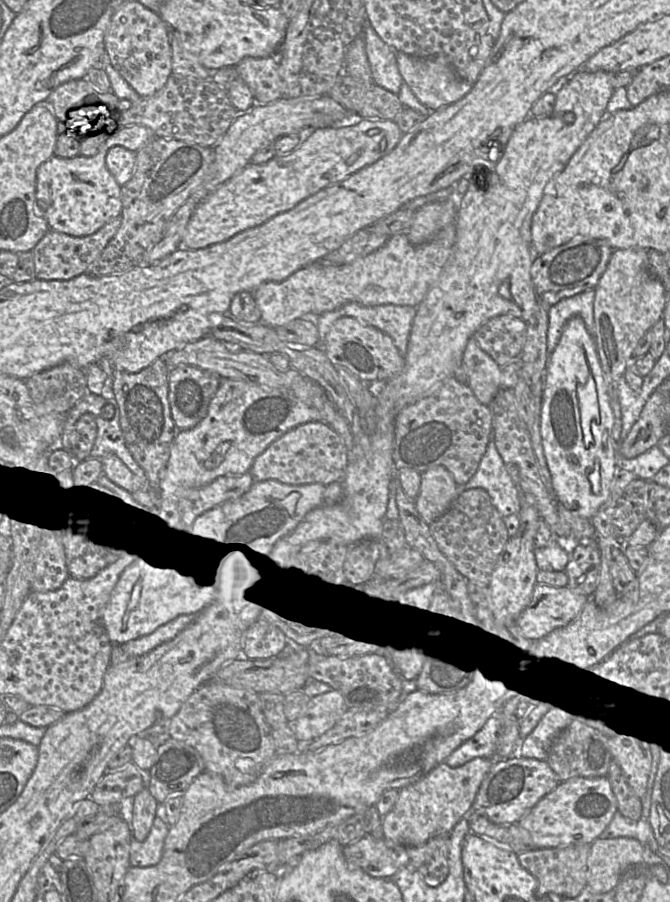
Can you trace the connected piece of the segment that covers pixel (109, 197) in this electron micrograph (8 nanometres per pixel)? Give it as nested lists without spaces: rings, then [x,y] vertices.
[[[144,126],[120,127],[106,137],[93,156],[60,158],[53,155],[43,162],[36,171],[35,202],[50,230],[75,237],[88,236],[110,220],[119,218],[122,211],[121,186],[106,167],[106,154],[115,146],[137,152],[152,138],[152,133]]]

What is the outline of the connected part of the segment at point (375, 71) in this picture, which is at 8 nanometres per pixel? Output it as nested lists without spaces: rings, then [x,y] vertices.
[[[367,20],[364,26],[364,37],[373,82],[398,95],[404,81],[397,66],[397,51],[378,36]]]

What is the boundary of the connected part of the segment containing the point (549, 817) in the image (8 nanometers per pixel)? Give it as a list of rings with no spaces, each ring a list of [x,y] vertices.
[[[573,777],[559,782],[556,788],[544,796],[519,821],[527,830],[538,849],[555,848],[571,844],[591,844],[601,836],[617,810],[617,801],[607,777],[584,778]]]

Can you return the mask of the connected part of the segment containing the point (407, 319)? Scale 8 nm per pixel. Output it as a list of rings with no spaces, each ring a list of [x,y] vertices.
[[[349,302],[317,317],[318,342],[315,348],[324,351],[326,335],[333,323],[340,318],[351,317],[390,336],[404,357],[415,315],[416,307],[411,306],[364,306],[356,302]]]

